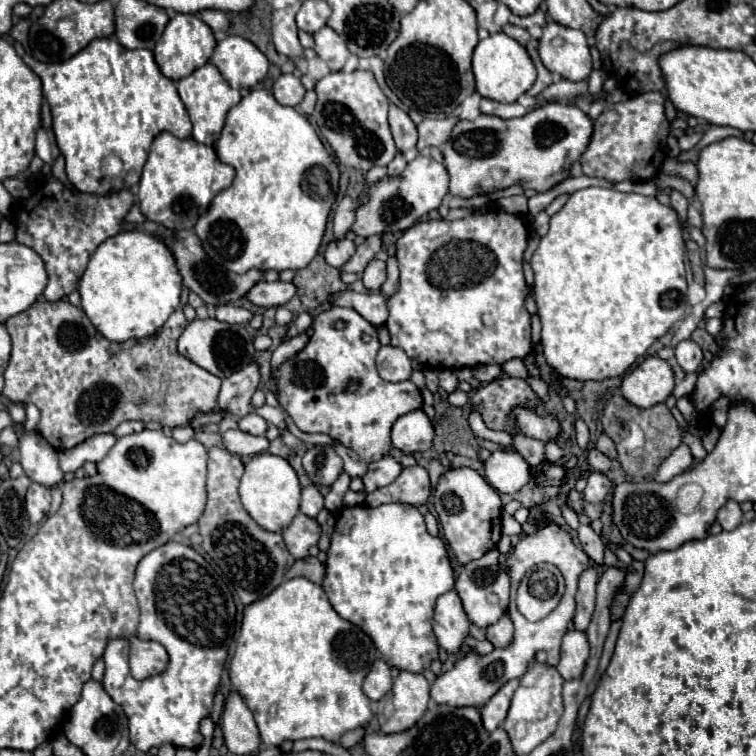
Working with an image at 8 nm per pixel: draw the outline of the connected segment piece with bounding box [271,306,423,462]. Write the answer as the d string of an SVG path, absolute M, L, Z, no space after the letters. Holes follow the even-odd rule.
M333 306L325 312L321 312L313 320L311 328L313 328L313 334L311 334L307 346L271 372L271 378L277 384L277 400L279 400L281 408L293 418L295 426L301 432L329 434L333 440L355 450L365 462L375 462L391 450L391 426L393 426L393 422L399 416L421 408L421 404L423 404L421 392L413 382L393 384L393 382L385 382L377 374L375 356L381 348L379 338L377 338L377 330L373 324L369 324L353 308ZM337 320L341 320L345 324L345 328L335 328ZM349 382L357 382L357 388L353 392L349 390Z

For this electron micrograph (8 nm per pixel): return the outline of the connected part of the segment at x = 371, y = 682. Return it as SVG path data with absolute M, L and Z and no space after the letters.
M377 660L363 682L363 692L373 700L379 702L393 686L393 678L389 674L389 666L383 660Z

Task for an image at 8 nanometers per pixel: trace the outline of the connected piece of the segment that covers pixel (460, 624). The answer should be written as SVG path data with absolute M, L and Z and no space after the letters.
M449 590L437 598L435 616L433 616L433 632L441 648L449 654L459 652L463 638L469 634L469 618L463 612L461 598L455 590Z

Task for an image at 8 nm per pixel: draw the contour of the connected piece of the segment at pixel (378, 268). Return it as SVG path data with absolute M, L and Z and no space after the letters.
M371 260L363 272L363 284L369 290L379 290L385 282L385 262L383 260Z

